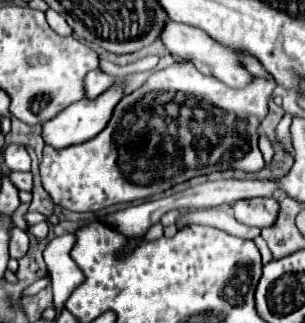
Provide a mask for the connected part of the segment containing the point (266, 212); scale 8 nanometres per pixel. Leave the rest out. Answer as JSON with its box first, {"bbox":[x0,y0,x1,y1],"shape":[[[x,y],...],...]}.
{"bbox":[230,198,278,228],"shape":[[[254,198],[254,200],[238,200],[230,206],[234,218],[248,226],[266,228],[272,226],[278,214],[278,202],[274,198]]]}

